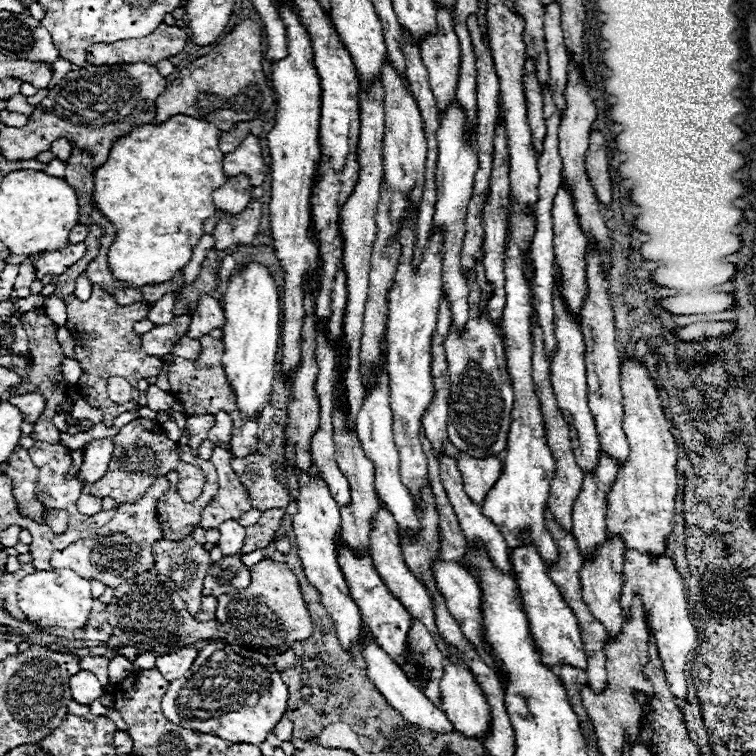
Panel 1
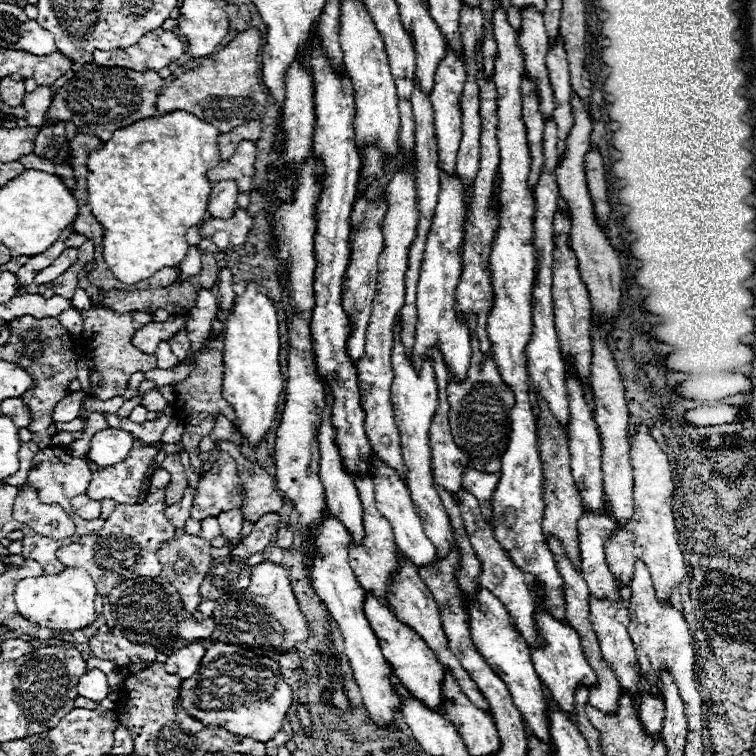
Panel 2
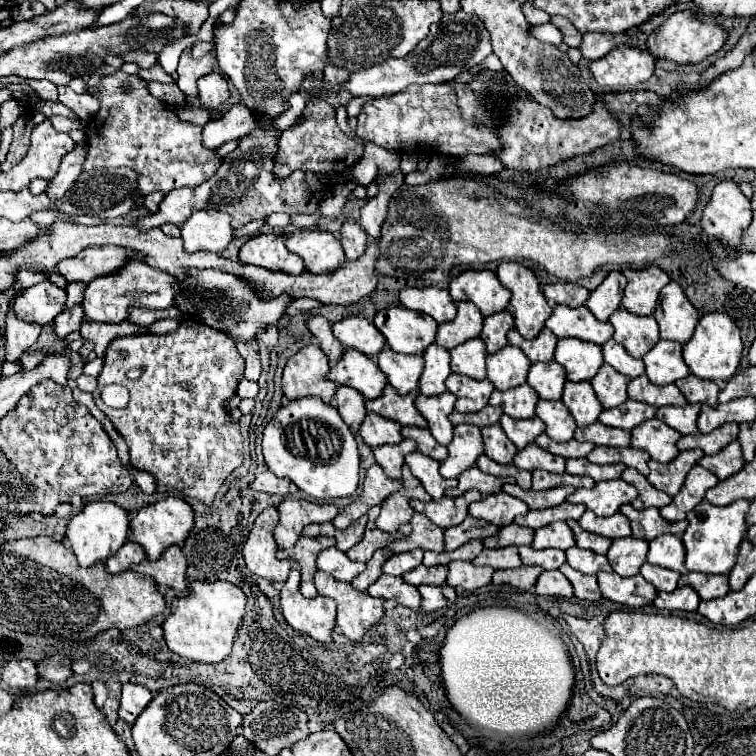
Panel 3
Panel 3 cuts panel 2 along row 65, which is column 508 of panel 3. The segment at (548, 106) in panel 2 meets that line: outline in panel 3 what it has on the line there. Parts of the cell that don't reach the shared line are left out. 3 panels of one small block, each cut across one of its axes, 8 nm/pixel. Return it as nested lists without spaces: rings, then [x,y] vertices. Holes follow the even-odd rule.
[[[508,524],[498,530],[498,534],[484,538],[484,548],[504,548],[504,546],[520,546],[530,544],[534,538],[534,530],[522,528],[518,524]]]

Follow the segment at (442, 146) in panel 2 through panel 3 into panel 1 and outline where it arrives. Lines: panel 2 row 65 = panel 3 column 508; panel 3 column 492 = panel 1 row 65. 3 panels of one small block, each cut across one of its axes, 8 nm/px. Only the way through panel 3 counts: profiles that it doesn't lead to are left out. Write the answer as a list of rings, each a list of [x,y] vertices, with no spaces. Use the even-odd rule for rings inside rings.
[[[436,8],[436,20],[438,32],[422,42],[420,52],[428,70],[428,80],[438,110],[442,112],[448,108],[448,104],[452,104],[456,96],[460,74],[460,42],[452,26],[452,16],[446,10]]]

